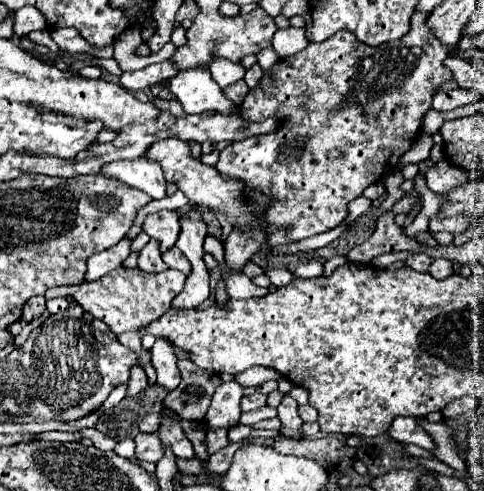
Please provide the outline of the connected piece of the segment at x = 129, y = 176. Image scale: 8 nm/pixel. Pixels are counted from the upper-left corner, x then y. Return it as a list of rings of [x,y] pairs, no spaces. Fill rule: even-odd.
[[[146,159],[114,161],[112,165],[104,165],[100,175],[116,177],[118,181],[148,193],[152,199],[162,199],[166,195],[166,179],[160,171],[160,165]]]

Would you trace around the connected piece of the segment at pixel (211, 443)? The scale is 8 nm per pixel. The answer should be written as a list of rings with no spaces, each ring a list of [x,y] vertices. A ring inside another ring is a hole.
[[[208,429],[204,441],[208,445],[208,453],[216,453],[216,451],[220,451],[220,449],[230,445],[228,429]]]

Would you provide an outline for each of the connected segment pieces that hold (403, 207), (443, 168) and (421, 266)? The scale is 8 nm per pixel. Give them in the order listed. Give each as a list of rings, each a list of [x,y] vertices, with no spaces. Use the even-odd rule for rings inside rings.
[[[406,195],[406,197],[402,197],[402,199],[392,207],[392,211],[394,211],[394,215],[398,215],[398,213],[408,213],[416,203],[420,203],[420,197],[418,197],[418,195]]]
[[[446,159],[432,165],[428,171],[426,171],[426,181],[428,181],[428,187],[436,193],[446,193],[448,189],[456,189],[460,185],[464,185],[468,181],[466,177],[466,171],[462,167],[456,167],[452,163],[448,163]]]
[[[414,253],[414,255],[410,255],[404,263],[406,263],[408,267],[412,267],[414,271],[428,273],[428,267],[430,267],[430,263],[432,263],[432,257],[426,255],[426,253]]]

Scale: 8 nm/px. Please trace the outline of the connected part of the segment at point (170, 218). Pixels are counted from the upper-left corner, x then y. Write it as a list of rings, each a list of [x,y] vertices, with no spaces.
[[[158,211],[146,217],[144,221],[144,231],[152,237],[160,241],[160,251],[168,251],[180,233],[180,219],[176,211]]]

